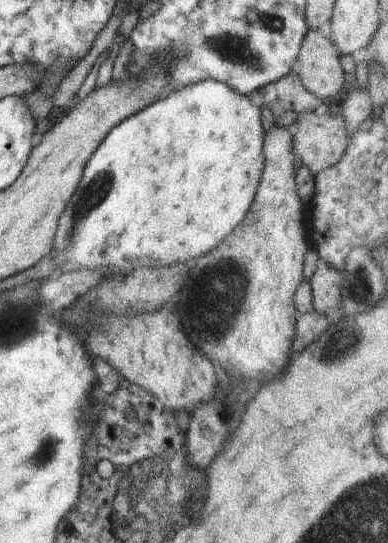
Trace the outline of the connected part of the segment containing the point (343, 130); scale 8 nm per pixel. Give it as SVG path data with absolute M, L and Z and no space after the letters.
M338 111L331 115L301 113L293 125L293 151L298 164L306 165L314 174L334 166L341 160L349 145L349 132L345 120Z

